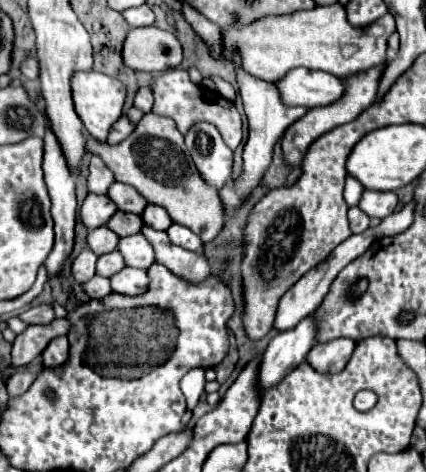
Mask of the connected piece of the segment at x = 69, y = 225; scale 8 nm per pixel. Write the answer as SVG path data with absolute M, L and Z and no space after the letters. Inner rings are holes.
M47 129L45 135L45 157L43 157L43 171L45 171L45 181L49 187L49 195L51 195L51 215L55 221L55 247L49 253L47 261L45 261L45 269L47 275L59 275L63 271L65 259L67 255L71 255L73 251L73 243L75 243L75 223L77 223L77 201L75 201L75 179L69 173L69 167L65 165L65 159L61 157L61 149L57 145L57 137L53 135L51 129Z

